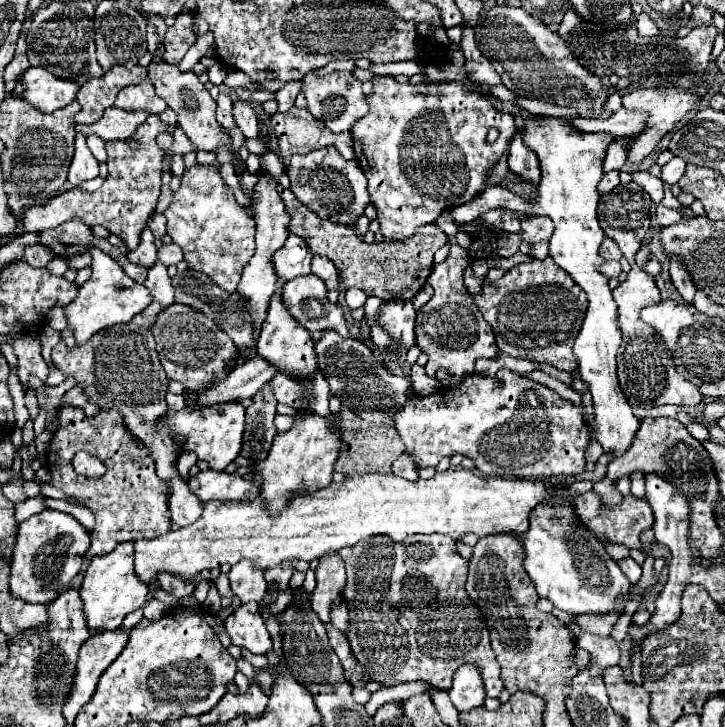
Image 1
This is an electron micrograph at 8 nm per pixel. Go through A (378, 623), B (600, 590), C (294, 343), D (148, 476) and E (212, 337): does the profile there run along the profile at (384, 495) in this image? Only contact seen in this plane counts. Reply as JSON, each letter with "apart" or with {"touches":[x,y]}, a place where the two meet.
{"A":{"touches":[424,534]},"B":{"touches":[535,509]},"C":"apart","D":{"touches":[155,536]},"E":"apart"}

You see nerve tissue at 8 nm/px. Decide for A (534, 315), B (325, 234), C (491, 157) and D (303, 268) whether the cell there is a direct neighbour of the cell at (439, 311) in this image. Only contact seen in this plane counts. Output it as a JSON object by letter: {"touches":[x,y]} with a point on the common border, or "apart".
{"A":{"touches":[486,322]},"B":{"touches":[442,230]},"C":{"touches":[440,214]},"D":"apart"}

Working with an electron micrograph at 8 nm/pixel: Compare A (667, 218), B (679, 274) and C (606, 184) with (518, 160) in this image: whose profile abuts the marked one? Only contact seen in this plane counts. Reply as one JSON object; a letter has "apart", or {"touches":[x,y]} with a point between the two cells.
{"A":"apart","B":"apart","C":"apart"}

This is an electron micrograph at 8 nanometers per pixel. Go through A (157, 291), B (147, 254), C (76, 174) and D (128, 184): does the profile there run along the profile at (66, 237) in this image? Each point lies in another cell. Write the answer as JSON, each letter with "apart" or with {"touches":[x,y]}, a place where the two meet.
{"A":{"touches":[146,275]},"B":{"touches":[133,262]},"C":"apart","D":{"touches":[64,221]}}

